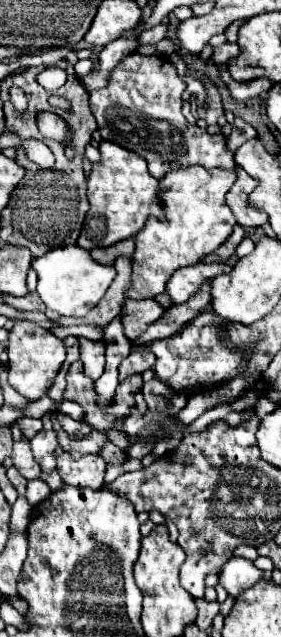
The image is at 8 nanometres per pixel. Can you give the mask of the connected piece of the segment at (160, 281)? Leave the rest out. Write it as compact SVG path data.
M194 165L194 167L170 171L160 181L162 183L162 191L158 193L158 197L162 201L162 209L166 213L166 219L164 221L156 221L154 219L152 231L144 233L144 227L142 227L138 231L138 235L136 235L136 251L130 257L132 259L132 285L130 285L130 289L126 289L126 297L128 299L154 299L156 295L164 293L166 291L166 283L168 283L168 279L172 277L172 273L176 269L200 263L202 257L206 257L212 251L216 251L232 235L232 227L236 225L236 219L234 219L230 207L226 205L224 195L230 191L234 179L236 179L236 175L232 171L226 171L226 169L206 171L204 167Z

